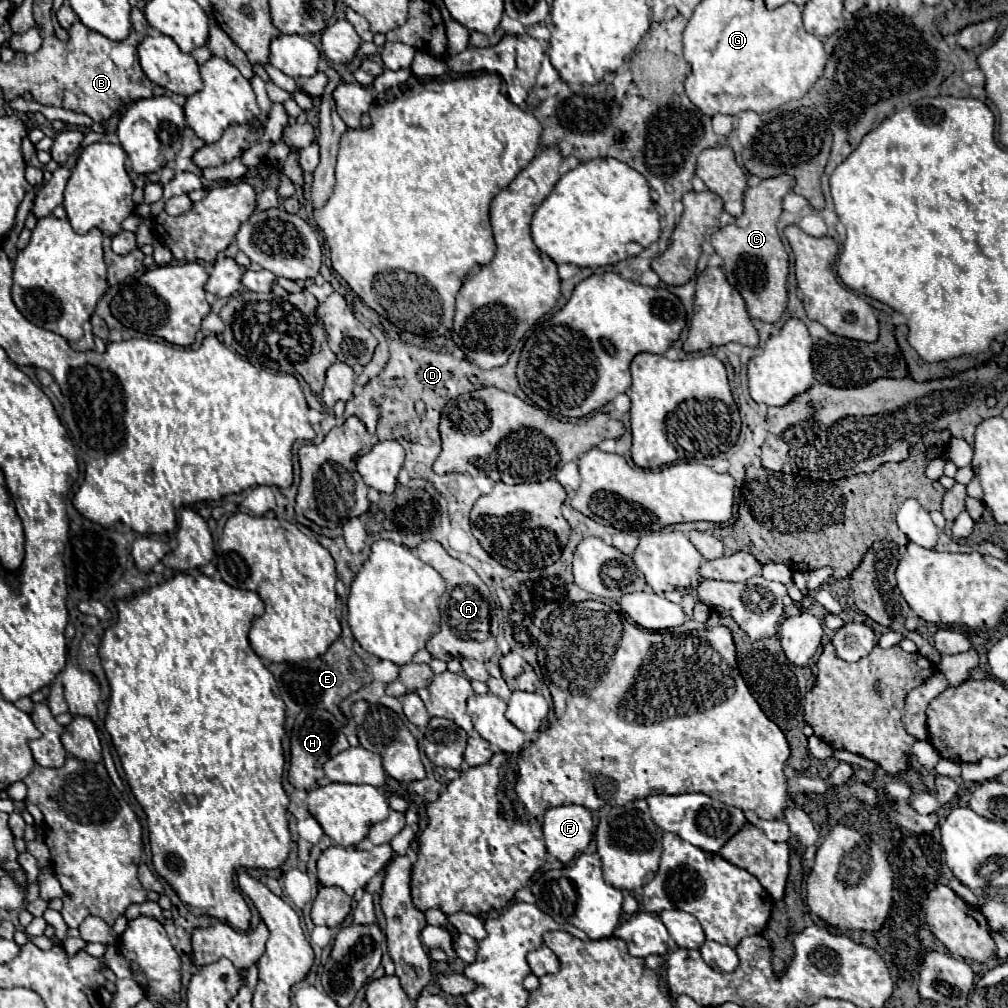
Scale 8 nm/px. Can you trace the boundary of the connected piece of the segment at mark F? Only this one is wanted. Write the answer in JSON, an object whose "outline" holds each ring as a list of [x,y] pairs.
{"outline":[[[580,805],[552,807],[544,815],[544,841],[552,857],[568,865],[592,839],[592,815]]]}

